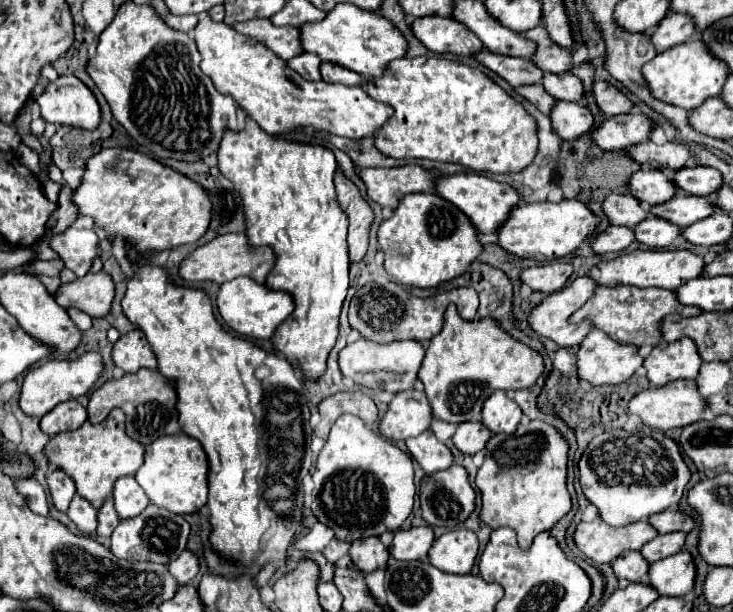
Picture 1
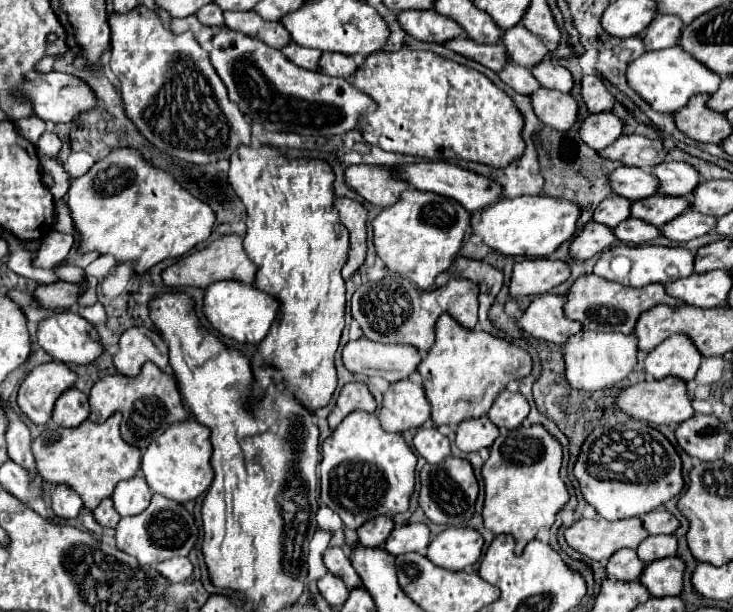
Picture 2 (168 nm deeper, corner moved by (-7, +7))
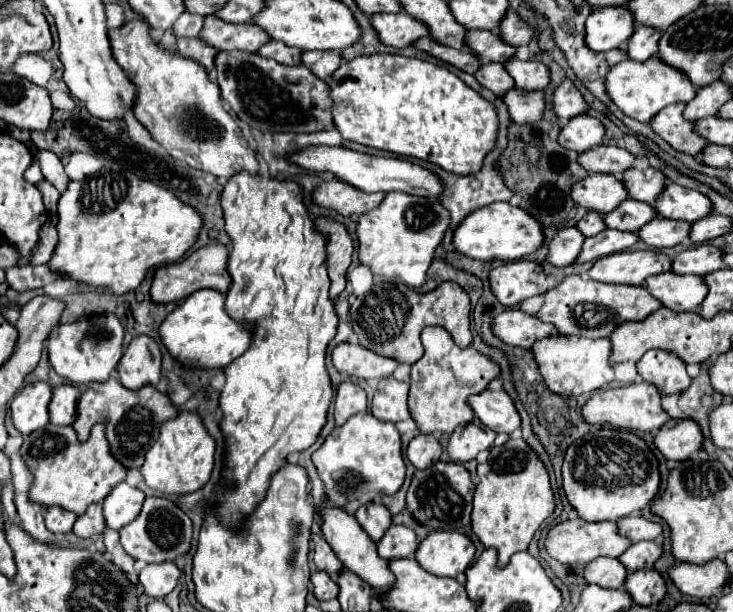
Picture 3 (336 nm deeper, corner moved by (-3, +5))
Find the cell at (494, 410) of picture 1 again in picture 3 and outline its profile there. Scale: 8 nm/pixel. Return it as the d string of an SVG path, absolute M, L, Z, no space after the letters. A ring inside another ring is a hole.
M483 391L469 399L479 421L495 433L513 433L521 427L521 417L507 391Z

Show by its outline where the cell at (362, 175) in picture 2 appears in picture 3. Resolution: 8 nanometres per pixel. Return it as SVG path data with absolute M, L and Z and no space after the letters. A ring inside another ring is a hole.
M335 177L331 181L323 181L321 187L313 195L315 203L327 209L335 209L337 213L345 217L351 217L351 215L359 217L375 209L383 201L383 197L385 193L365 193Z

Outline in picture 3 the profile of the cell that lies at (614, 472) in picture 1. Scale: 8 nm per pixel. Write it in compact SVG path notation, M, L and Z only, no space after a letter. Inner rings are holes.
M603 425L601 431L571 443L563 463L563 489L585 521L617 521L645 509L659 493L659 461L635 433Z

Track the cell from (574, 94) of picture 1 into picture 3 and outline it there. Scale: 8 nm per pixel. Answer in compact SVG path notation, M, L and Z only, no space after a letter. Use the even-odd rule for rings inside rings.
M511 59L507 63L507 71L515 79L517 87L525 91L543 91L551 83L551 73L541 61Z

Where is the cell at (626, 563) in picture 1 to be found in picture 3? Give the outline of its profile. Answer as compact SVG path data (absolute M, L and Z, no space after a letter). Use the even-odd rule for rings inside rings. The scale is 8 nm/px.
M599 557L585 567L585 579L599 587L619 589L627 579L627 569L615 557Z

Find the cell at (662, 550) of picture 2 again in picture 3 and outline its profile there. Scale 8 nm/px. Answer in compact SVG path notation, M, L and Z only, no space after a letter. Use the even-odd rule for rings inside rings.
M639 541L633 543L621 557L619 561L629 569L651 569L653 563L663 555L663 547L657 541Z

